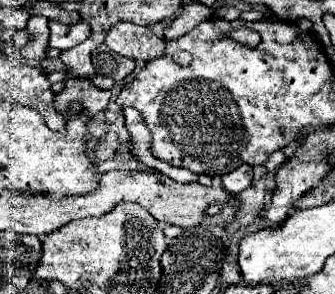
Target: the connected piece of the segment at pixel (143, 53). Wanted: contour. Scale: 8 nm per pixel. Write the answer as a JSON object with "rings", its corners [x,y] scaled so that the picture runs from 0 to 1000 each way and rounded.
{"rings":[[[367,71],[325,99],[313,153],[367,194],[421,207],[451,207],[487,180],[487,139],[469,119],[457,119],[445,92]]]}

